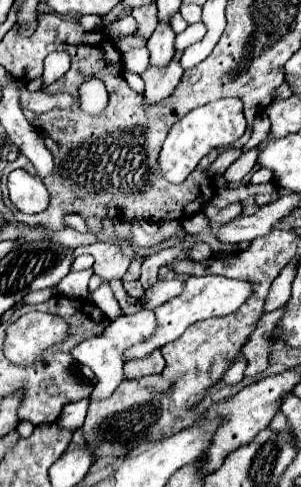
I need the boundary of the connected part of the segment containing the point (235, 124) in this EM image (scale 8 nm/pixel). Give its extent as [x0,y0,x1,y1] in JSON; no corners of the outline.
[160,99,246,183]

